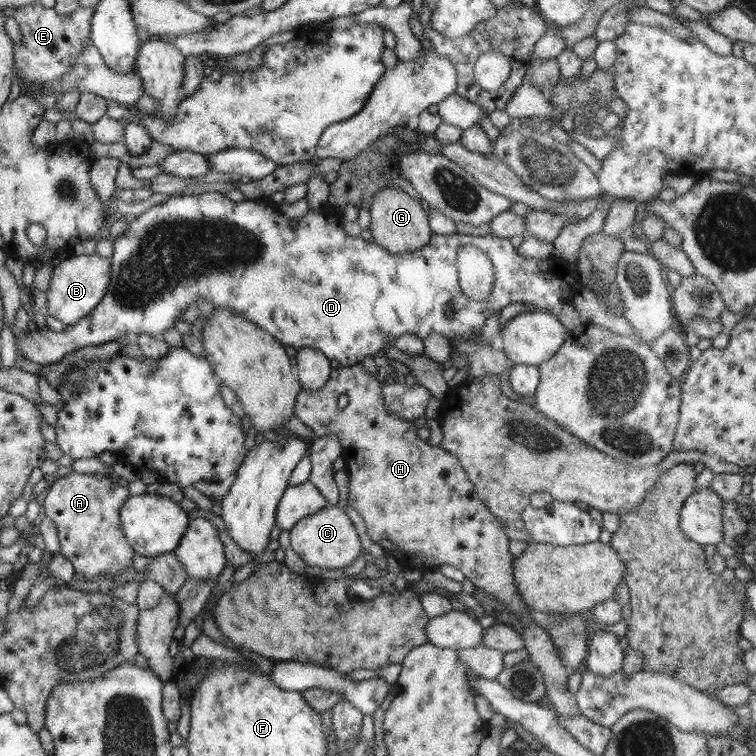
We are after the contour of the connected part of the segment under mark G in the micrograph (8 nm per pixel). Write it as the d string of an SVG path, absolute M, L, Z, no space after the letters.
M398 187L382 188L373 195L370 210L370 232L374 237L374 243L383 250L394 255L417 250L429 244L432 237L429 228L428 213L421 207L418 199L410 197L408 193Z

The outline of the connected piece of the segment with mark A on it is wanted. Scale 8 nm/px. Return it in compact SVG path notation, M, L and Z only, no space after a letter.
M71 471L58 477L44 500L44 514L58 531L60 553L72 562L78 577L108 578L132 568L136 551L120 527L120 508L129 498L129 488L103 474Z

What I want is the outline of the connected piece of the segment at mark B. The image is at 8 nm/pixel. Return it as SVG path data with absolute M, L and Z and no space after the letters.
M96 253L92 256L65 255L63 262L53 269L51 288L45 292L48 300L46 314L51 314L56 320L64 322L65 326L72 326L92 313L106 295L111 282L111 262Z

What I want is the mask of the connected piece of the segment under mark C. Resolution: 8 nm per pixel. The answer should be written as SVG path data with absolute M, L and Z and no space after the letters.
M337 505L324 506L322 510L304 516L290 530L290 548L294 549L309 565L320 568L344 568L364 552L358 533L350 517Z

